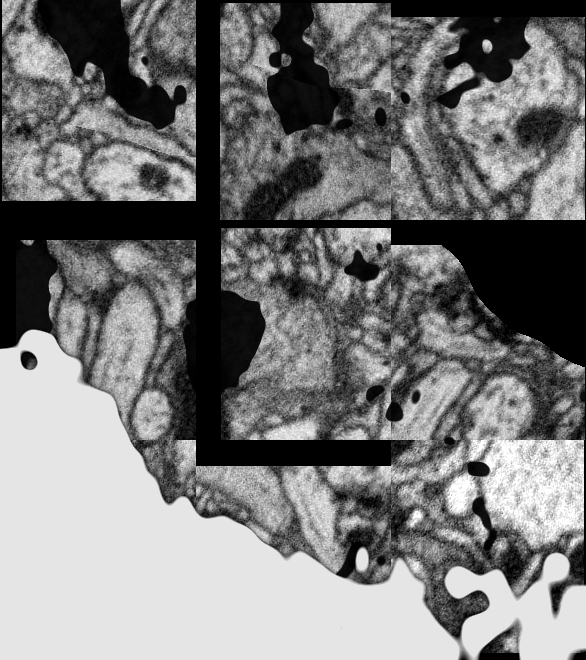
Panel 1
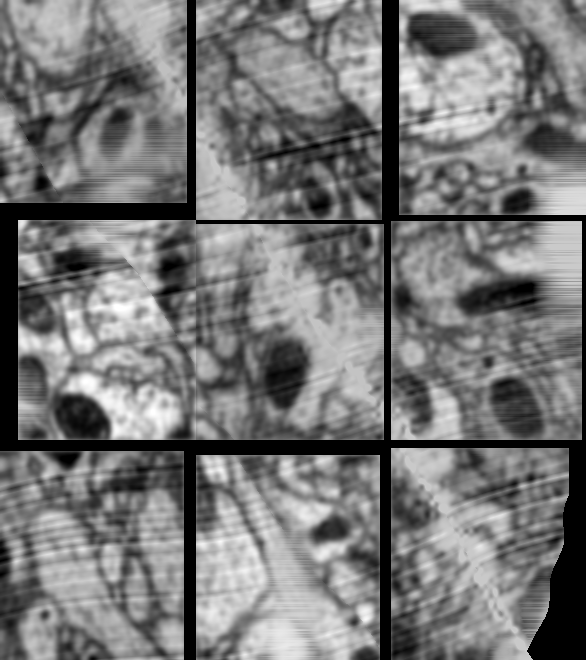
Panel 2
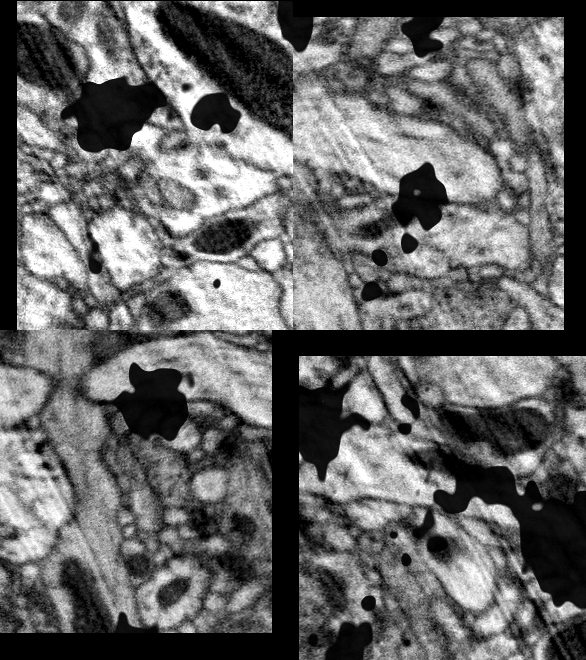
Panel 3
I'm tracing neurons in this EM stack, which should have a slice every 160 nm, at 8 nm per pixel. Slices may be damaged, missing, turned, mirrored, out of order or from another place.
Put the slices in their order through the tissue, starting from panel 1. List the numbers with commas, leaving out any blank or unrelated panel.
1, 3, 2

